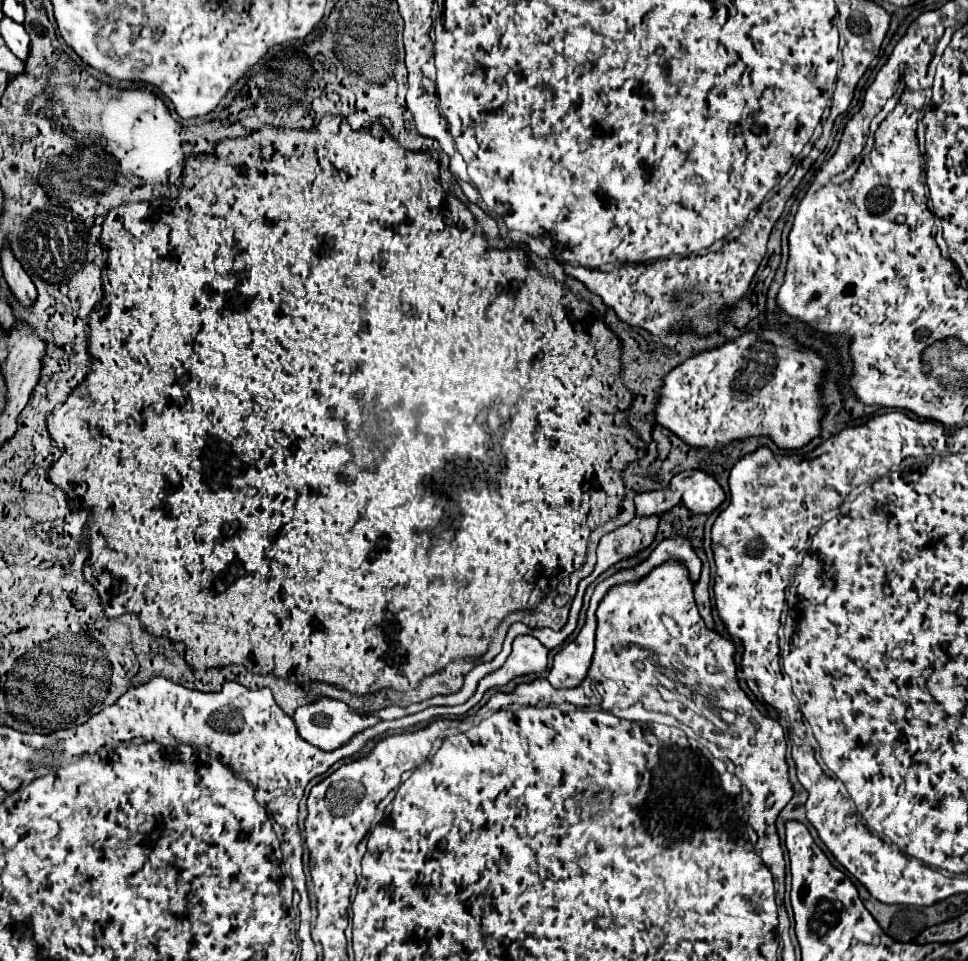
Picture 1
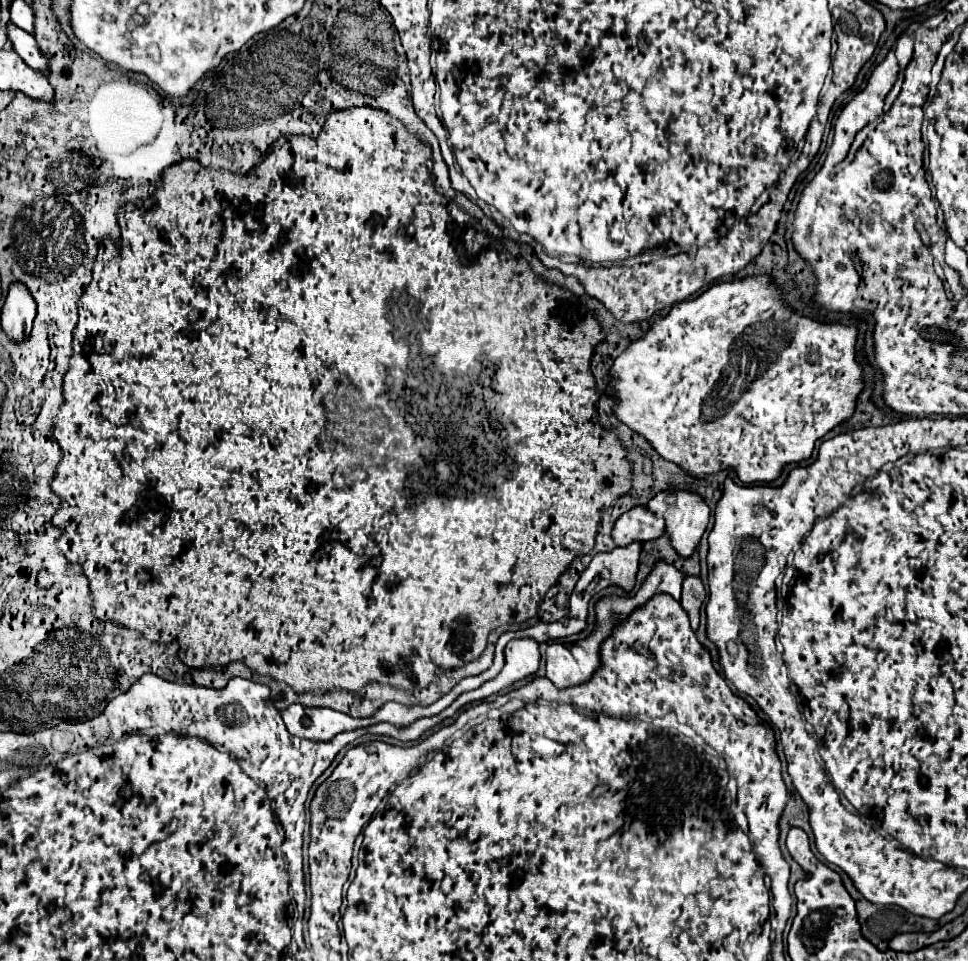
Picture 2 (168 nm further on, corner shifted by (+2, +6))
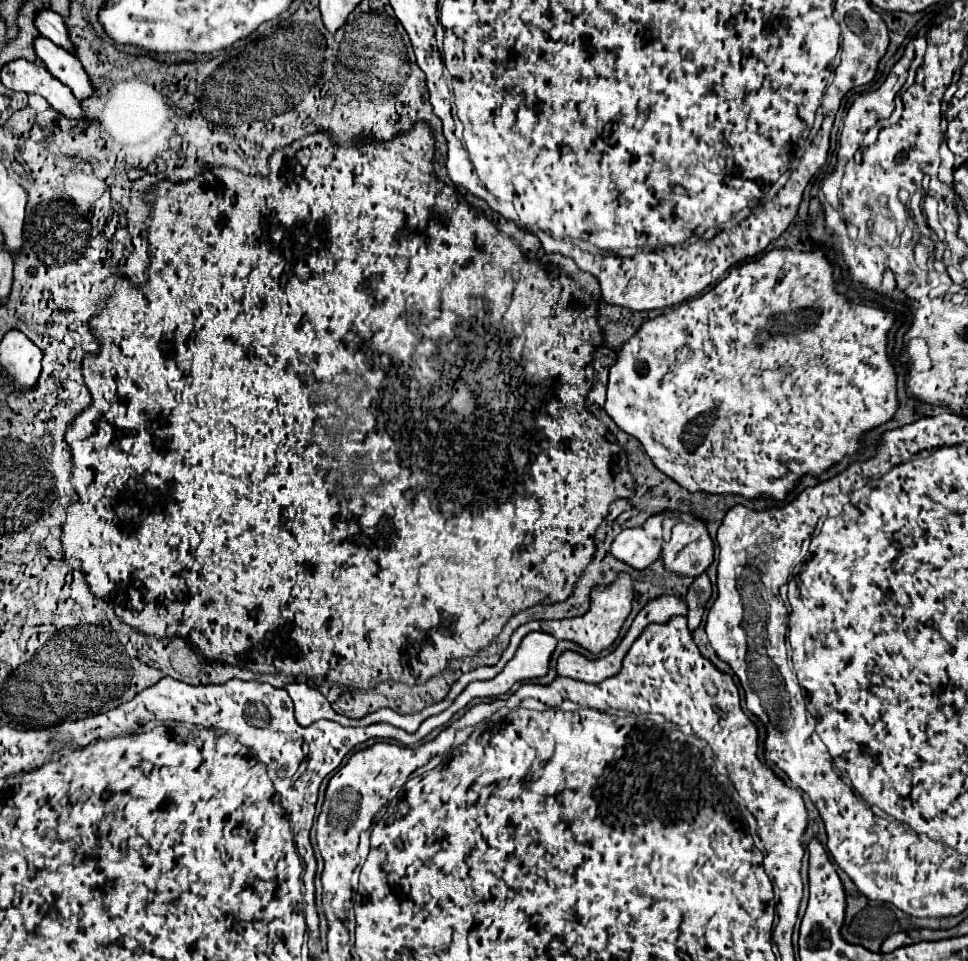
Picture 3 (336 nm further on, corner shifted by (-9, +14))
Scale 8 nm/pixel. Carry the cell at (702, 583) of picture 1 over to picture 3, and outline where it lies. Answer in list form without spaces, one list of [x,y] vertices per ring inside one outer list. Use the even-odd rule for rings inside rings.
[[[700,575],[692,581],[688,593],[686,593],[686,605],[688,605],[688,613],[686,613],[686,619],[688,619],[688,629],[694,631],[700,621],[702,621],[702,615],[704,615],[704,607],[708,603],[712,595],[712,585],[710,585],[710,579],[708,575]]]

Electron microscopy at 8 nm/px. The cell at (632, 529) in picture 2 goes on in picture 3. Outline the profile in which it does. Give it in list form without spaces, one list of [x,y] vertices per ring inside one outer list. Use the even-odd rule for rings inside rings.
[[[624,529],[612,541],[608,553],[632,569],[644,571],[660,557],[660,543],[650,539],[644,529]]]

